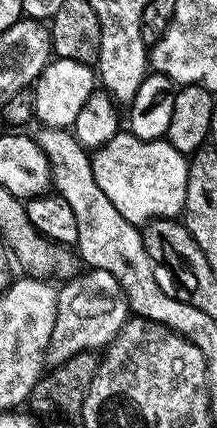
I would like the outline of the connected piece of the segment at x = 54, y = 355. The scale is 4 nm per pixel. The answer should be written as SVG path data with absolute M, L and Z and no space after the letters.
M98 268L82 271L76 278L62 283L57 293L55 330L51 330L48 363L56 366L80 352L97 352L104 349L113 341L115 334L119 334L130 316L125 291L111 273Z

